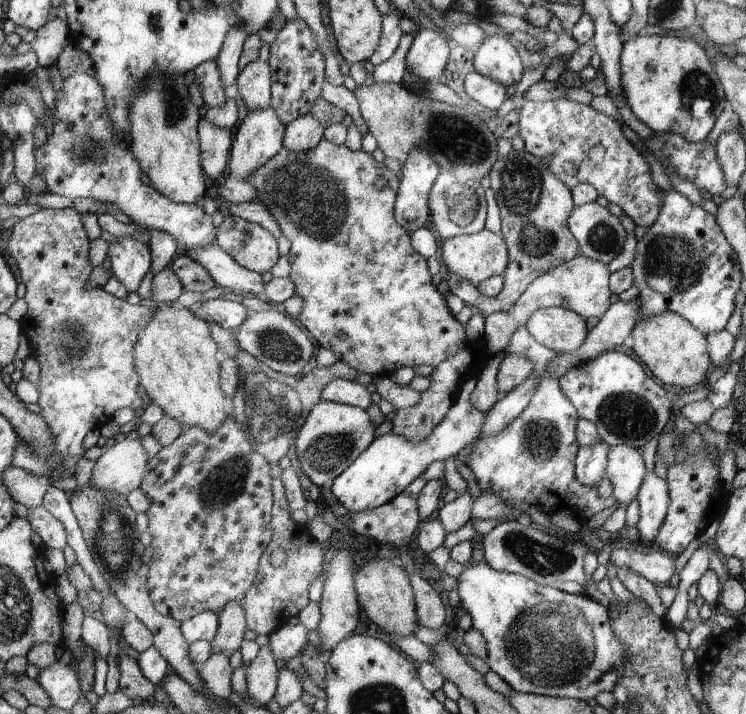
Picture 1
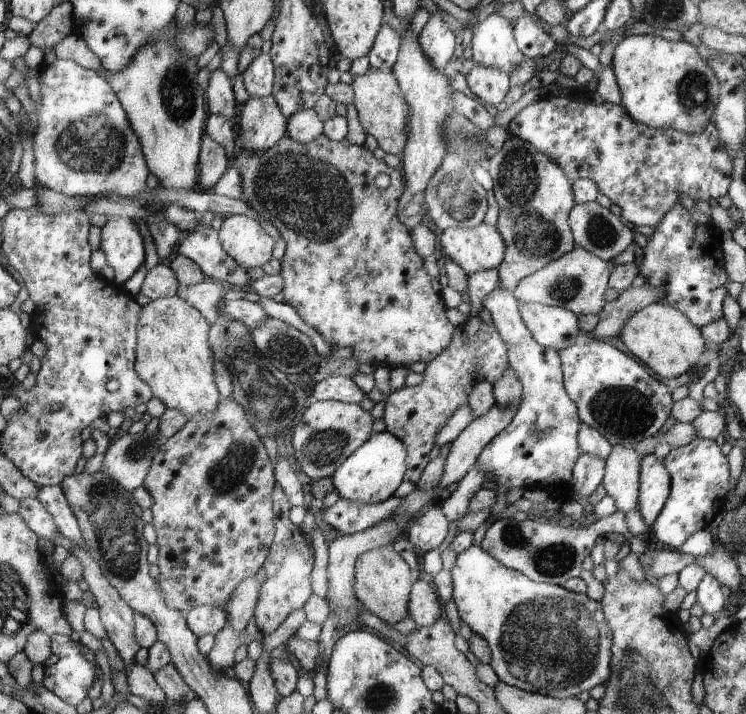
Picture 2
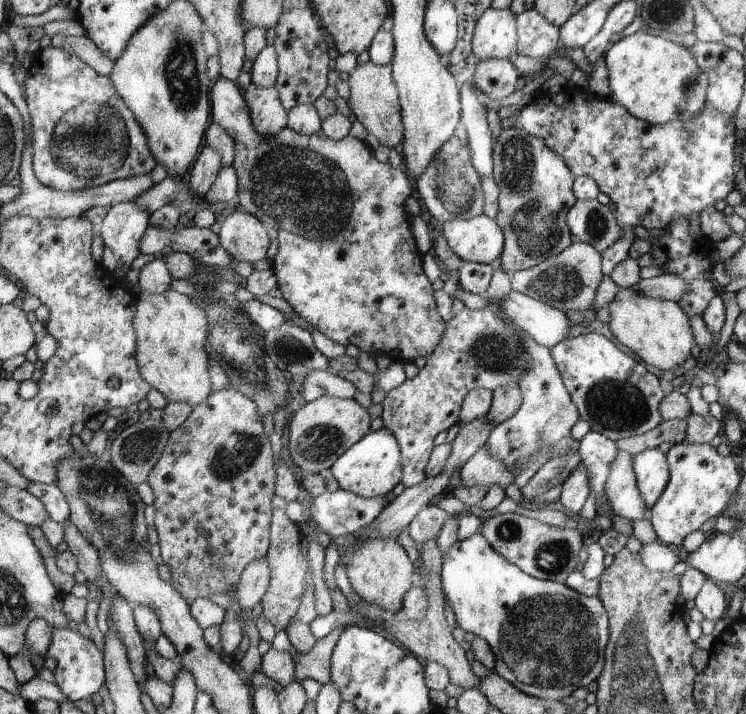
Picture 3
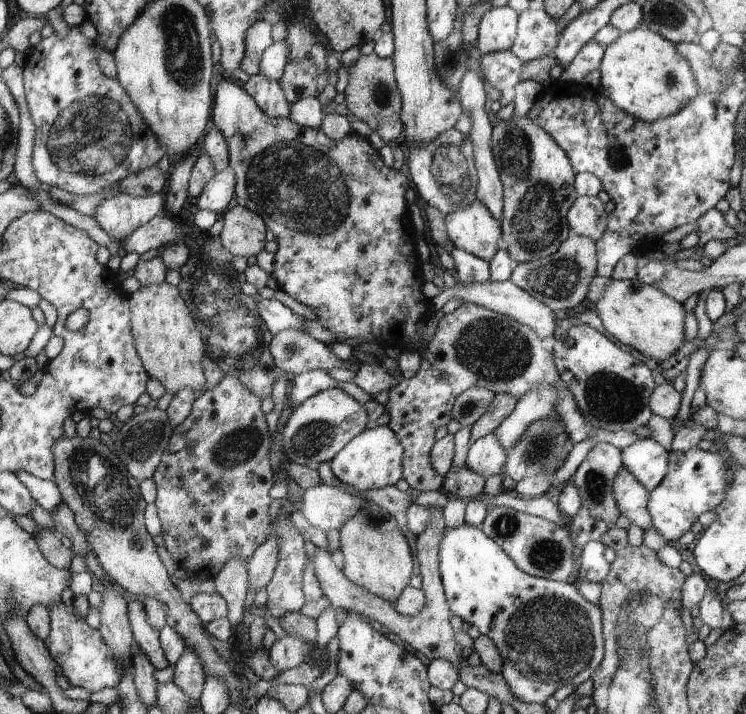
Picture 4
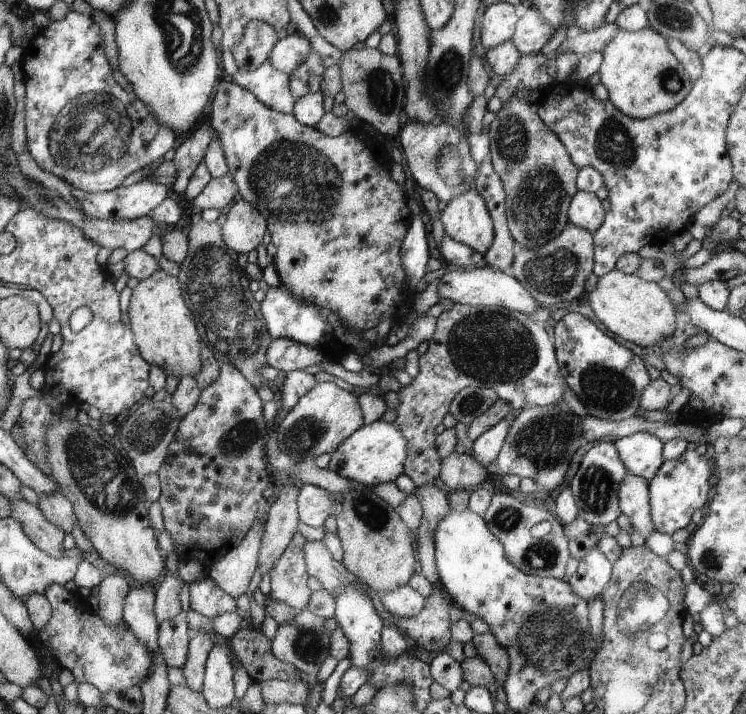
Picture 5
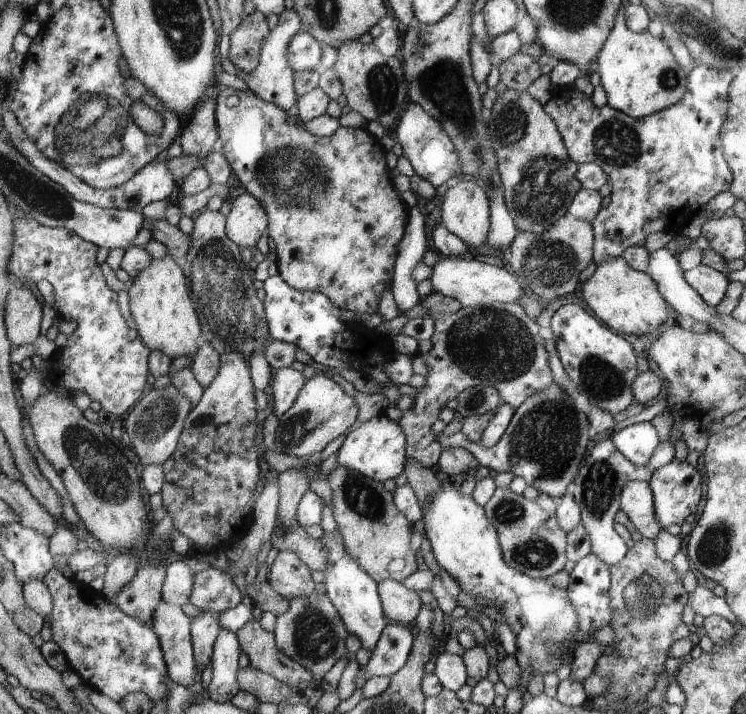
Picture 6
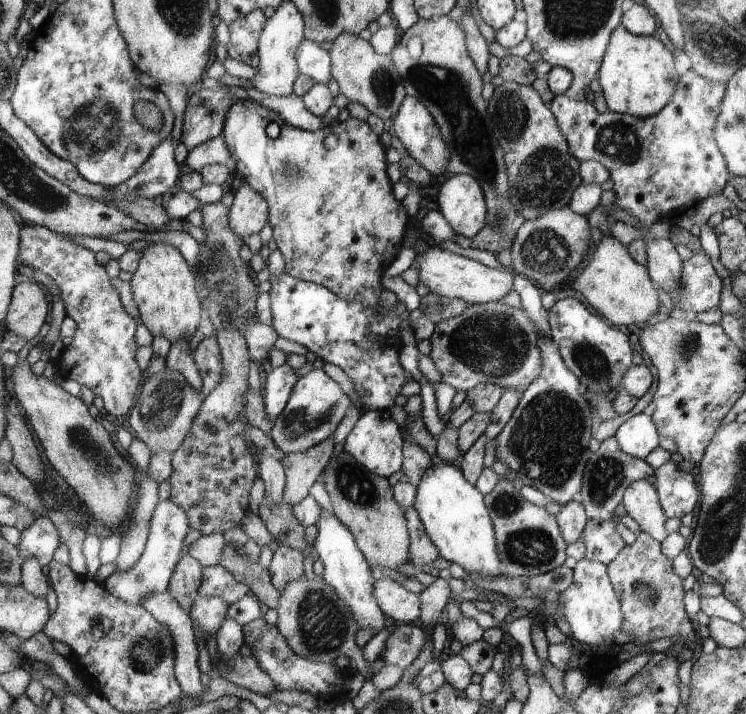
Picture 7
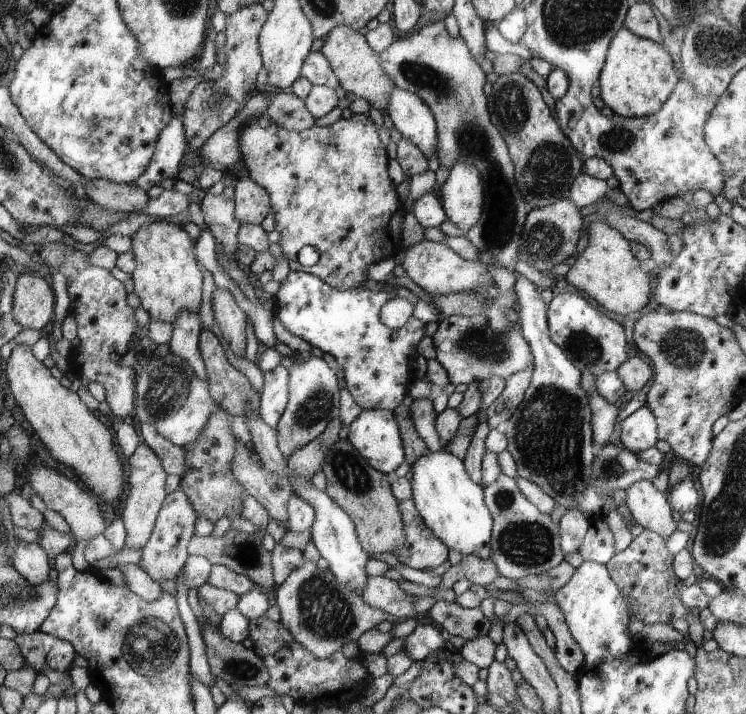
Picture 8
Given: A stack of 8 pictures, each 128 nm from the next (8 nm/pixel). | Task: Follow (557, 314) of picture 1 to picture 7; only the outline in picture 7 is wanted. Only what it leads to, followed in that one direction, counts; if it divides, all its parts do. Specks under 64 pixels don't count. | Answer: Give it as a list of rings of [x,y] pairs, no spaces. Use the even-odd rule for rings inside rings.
[[[434,244],[431,248],[424,250],[422,254],[416,255],[411,268],[417,270],[420,283],[428,286],[430,293],[442,297],[458,298],[472,305],[498,302],[513,290],[514,276],[512,274],[514,272],[509,268],[484,266],[483,263],[477,262],[475,259],[442,250]]]

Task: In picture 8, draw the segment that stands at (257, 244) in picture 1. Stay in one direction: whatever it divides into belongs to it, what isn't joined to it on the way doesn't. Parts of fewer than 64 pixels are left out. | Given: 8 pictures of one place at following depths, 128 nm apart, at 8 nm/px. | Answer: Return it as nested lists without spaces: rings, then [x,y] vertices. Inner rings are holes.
[[[250,177],[240,180],[235,186],[234,199],[236,220],[249,225],[260,225],[270,214],[268,191]]]

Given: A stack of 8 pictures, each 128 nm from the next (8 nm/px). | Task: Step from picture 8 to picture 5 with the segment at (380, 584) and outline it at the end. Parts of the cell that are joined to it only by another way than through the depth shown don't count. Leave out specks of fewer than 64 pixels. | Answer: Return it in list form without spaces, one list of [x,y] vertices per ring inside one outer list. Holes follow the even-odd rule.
[[[410,585],[401,586],[398,590],[380,593],[385,607],[396,616],[413,617],[425,607],[425,598]]]

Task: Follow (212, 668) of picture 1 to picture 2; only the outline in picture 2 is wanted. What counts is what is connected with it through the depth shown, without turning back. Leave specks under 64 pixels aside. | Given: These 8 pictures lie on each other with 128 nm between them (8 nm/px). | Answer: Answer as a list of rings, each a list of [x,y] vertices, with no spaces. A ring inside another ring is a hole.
[[[226,624],[215,636],[215,643],[207,659],[214,671],[230,670],[234,665],[234,654],[240,645],[248,645],[255,640],[246,632],[235,633]]]

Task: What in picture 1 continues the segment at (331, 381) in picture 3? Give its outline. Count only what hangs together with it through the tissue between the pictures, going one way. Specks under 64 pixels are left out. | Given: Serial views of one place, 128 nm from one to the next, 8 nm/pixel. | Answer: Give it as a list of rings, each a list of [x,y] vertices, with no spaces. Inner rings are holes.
[[[336,379],[326,386],[322,392],[322,400],[342,403],[351,407],[360,407],[365,411],[372,406],[372,398],[368,390],[356,380]]]

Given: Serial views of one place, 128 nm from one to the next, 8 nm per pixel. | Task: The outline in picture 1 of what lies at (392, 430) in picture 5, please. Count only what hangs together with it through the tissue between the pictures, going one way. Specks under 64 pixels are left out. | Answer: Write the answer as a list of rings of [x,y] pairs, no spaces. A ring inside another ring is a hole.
[[[476,377],[466,380],[450,412],[427,437],[414,442],[404,435],[390,432],[375,438],[371,446],[333,481],[330,490],[336,500],[350,513],[378,509],[394,497],[398,497],[400,492],[404,492],[404,488],[418,476],[422,476],[422,472],[432,462],[445,462],[449,458],[456,458],[460,451],[474,445],[481,438],[482,425],[488,412],[478,410],[469,401],[476,381]]]

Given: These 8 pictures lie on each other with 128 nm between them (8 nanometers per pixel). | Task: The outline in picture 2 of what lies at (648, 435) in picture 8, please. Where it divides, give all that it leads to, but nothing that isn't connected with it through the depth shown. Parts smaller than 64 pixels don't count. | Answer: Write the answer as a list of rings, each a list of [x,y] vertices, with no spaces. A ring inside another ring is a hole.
[[[653,453],[643,455],[639,480],[638,512],[647,527],[659,517],[670,496],[671,474]]]

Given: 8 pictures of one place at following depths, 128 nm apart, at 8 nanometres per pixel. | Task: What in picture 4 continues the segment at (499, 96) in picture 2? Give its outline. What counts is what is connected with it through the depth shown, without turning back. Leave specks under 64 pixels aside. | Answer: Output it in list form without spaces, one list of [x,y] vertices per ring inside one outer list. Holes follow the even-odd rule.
[[[511,51],[488,53],[481,56],[481,76],[496,90],[515,88],[522,81],[523,62]]]

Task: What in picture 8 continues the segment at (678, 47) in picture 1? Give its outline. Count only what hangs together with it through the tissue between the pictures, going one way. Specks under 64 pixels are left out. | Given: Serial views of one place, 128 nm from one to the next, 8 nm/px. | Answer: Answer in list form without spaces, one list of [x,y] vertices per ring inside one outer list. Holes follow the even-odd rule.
[[[622,29],[615,34],[611,49],[607,52],[607,61],[599,74],[600,98],[619,119],[645,117],[658,113],[666,104],[668,97],[680,81],[674,70],[670,54],[656,42],[634,36],[631,30]]]

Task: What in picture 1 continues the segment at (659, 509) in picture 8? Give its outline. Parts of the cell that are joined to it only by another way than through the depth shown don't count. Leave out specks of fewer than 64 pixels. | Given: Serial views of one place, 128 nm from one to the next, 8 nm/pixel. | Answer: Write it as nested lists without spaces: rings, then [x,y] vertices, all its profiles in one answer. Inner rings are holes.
[[[628,445],[610,448],[606,476],[613,486],[615,500],[627,506],[636,497],[645,477],[642,450]]]

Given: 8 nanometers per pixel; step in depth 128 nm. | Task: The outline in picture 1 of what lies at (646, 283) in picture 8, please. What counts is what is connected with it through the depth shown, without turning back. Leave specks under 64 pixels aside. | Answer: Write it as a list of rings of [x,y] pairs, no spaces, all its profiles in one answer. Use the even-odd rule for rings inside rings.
[[[668,311],[661,315],[654,315],[648,318],[640,318],[634,325],[631,332],[634,339],[634,352],[638,355],[640,362],[650,368],[660,382],[665,385],[680,386],[682,391],[692,391],[710,370],[708,360],[709,348],[706,348],[704,333],[697,327],[692,326],[683,316]]]

